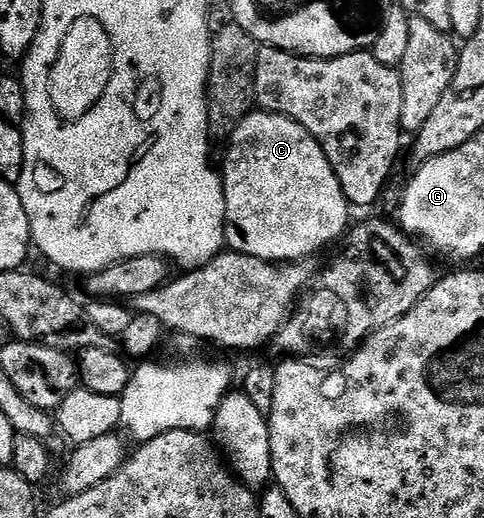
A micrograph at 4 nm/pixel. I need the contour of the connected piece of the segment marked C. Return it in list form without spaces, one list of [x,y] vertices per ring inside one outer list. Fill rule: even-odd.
[[[256,109],[245,116],[226,143],[227,159],[221,165],[225,208],[227,209],[226,245],[236,254],[253,256],[266,262],[302,262],[314,259],[318,250],[326,248],[348,233],[352,207],[343,194],[341,184],[311,133],[284,114],[271,114]]]

